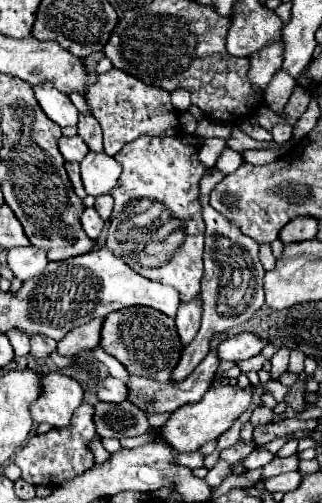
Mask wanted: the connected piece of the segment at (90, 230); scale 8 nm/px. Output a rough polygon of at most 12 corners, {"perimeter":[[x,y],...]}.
{"perimeter":[[94,208],[80,216],[84,232],[92,240],[100,236],[104,220]]}

